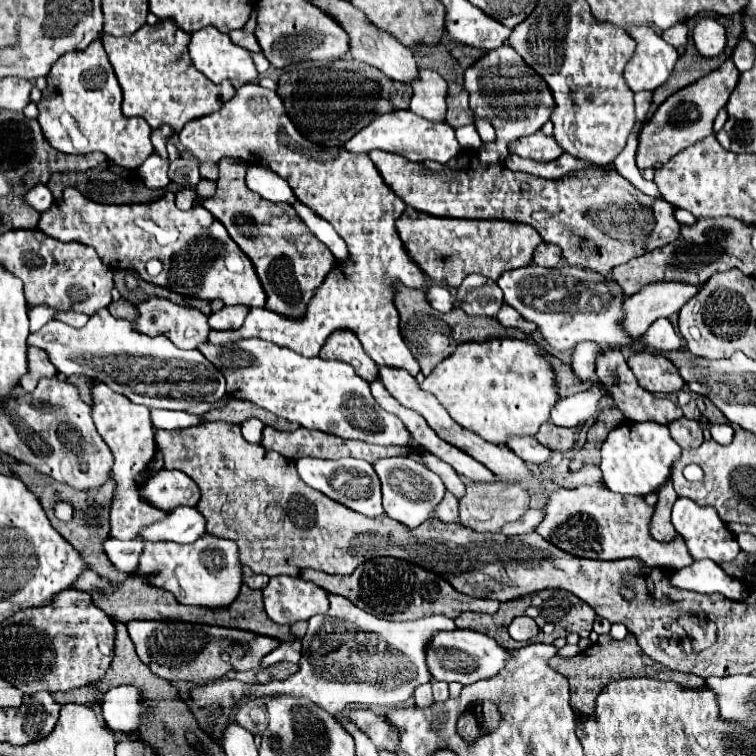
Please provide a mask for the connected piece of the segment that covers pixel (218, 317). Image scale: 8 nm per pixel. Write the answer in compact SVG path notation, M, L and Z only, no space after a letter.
M223 306L219 312L213 312L209 316L211 330L237 330L241 328L249 308L243 306Z

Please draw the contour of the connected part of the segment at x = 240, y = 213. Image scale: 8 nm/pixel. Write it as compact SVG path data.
M221 160L217 194L203 200L203 206L227 228L235 244L253 262L267 294L265 308L287 318L303 318L315 290L335 268L335 258L331 256L329 248L311 234L291 204L273 204L245 186L247 166L249 164Z

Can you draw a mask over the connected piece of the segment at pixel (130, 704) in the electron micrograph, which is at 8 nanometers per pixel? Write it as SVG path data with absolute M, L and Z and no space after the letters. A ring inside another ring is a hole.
M113 686L99 700L101 716L111 732L133 734L141 726L141 718L147 714L143 708L143 692L137 686Z

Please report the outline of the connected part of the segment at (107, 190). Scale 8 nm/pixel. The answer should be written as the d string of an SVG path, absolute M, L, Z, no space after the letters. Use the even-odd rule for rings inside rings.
M105 162L105 164L99 164L87 172L79 172L79 174L55 174L51 176L49 180L49 190L53 192L55 200L59 200L63 188L67 186L73 186L77 188L83 196L95 200L95 202L107 202L107 204L133 204L133 202L153 202L157 198L161 198L165 194L165 190L151 190L143 184L141 176L137 172L131 172L131 170L125 170L125 168L115 168L115 164L111 162Z

